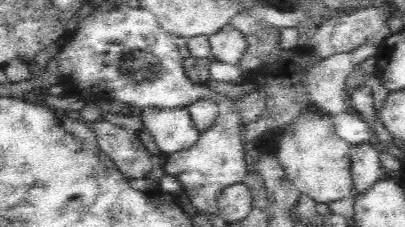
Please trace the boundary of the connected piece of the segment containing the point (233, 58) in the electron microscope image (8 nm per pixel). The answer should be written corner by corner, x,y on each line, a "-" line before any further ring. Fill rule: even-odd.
232,23
225,24
219,32
211,34
208,39
210,40
210,54
215,61
225,64
237,65
248,47
246,35
239,32

